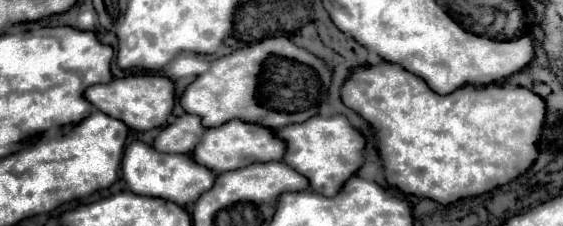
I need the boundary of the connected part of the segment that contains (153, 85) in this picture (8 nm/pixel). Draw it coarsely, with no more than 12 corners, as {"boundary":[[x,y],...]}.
{"boundary":[[129,75],[93,85],[99,111],[147,131],[169,123],[175,83]]}

